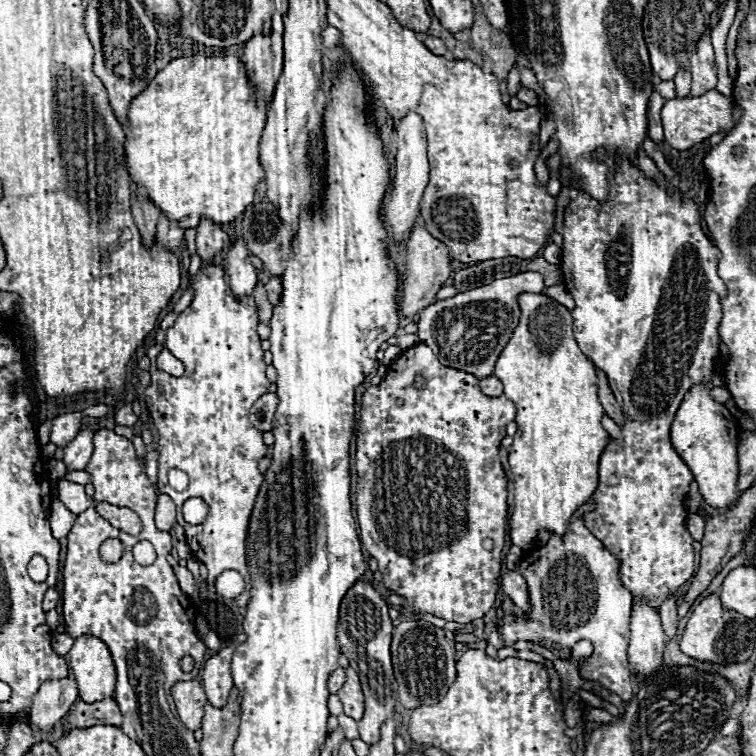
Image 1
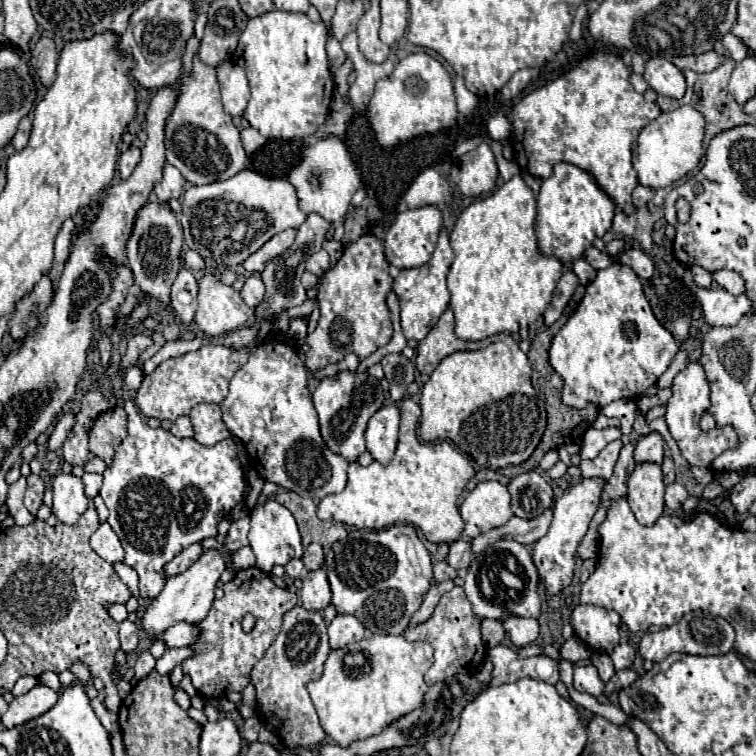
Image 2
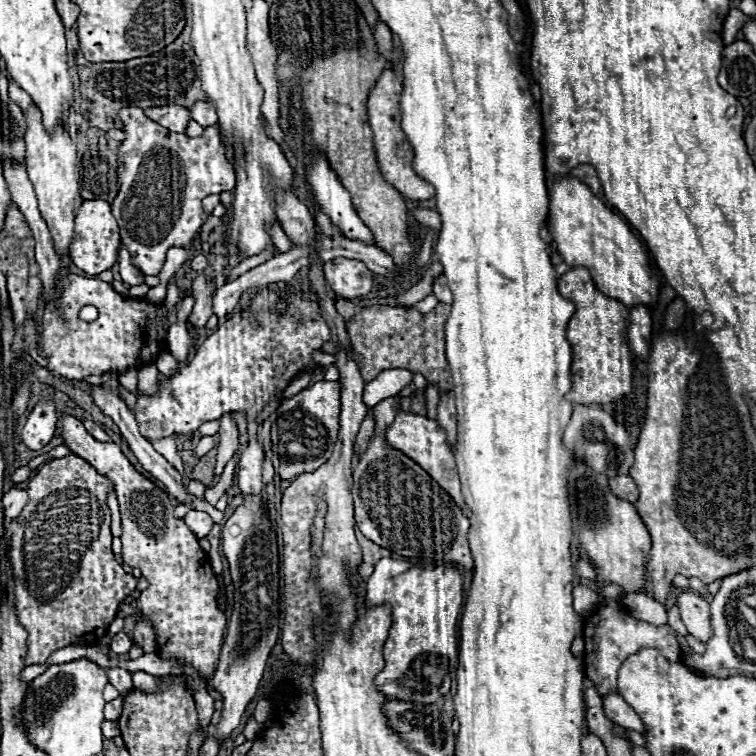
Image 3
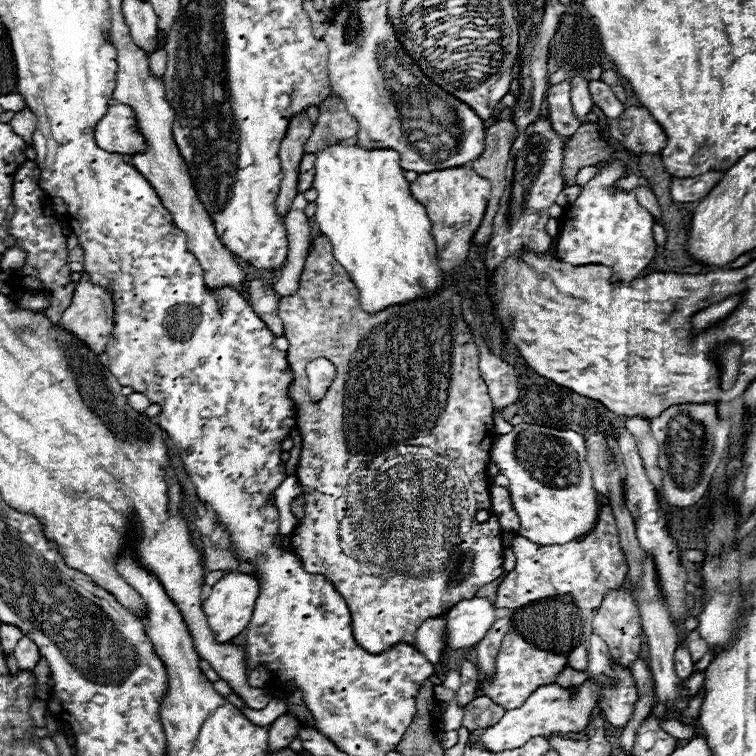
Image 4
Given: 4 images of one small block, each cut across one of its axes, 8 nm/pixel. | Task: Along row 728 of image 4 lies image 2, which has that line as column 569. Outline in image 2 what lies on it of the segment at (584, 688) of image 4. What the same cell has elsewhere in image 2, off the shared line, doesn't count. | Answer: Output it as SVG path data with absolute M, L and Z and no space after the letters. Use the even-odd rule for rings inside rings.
M582 478L578 484L568 486L562 496L554 502L554 520L544 538L534 544L534 564L540 572L540 578L550 594L558 594L572 582L574 576L574 556L584 532L588 532L588 524L598 508L600 492L604 490L606 482L602 478Z

